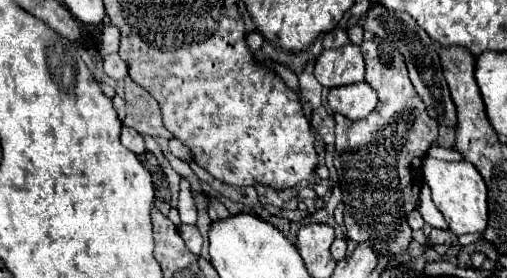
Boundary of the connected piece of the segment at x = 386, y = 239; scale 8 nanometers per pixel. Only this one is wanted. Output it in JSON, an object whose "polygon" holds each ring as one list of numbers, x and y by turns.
{"polygon":[[374,37,370,41,364,41,360,45,364,61,366,61,366,83,378,93,378,105,376,109,360,119,350,121,342,115,332,115,336,121,336,149,334,149,334,167,340,177,340,189,342,189,342,203,344,203,344,225,348,229,348,239,362,243,366,239,374,241,374,249,378,249,380,255,396,255,402,253,410,239,412,229,406,223,406,217,412,209,418,205,418,195,422,187,422,161,432,147,432,143,438,137,438,123,428,115,426,105,416,95,402,53,390,45,388,41]]}

